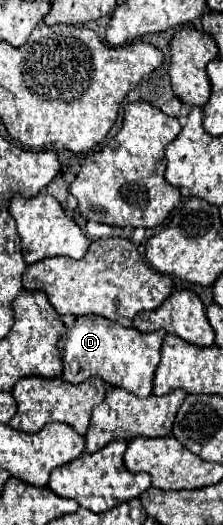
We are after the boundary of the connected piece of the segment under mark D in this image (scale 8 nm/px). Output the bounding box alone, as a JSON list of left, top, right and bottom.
[61,317,163,397]

